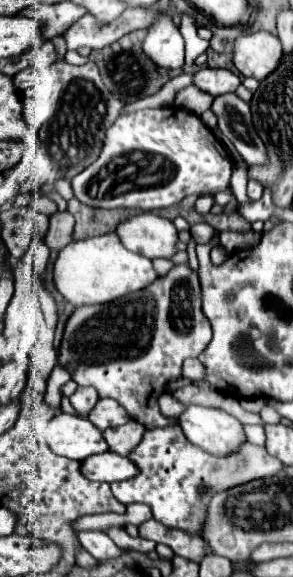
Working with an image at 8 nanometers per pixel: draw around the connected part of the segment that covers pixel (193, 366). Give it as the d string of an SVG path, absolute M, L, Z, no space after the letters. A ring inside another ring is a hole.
M190 357L190 359L184 359L184 365L182 365L182 375L184 375L186 379L190 379L190 381L194 381L194 379L204 379L206 369L204 369L204 365L200 363L200 359Z

